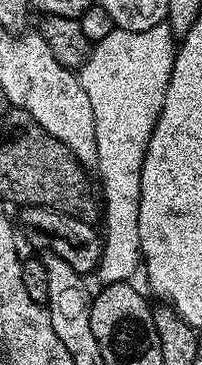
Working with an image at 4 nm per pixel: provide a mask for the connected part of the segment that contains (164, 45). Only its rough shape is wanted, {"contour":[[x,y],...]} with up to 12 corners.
{"contour":[[168,23],[114,27],[79,79],[103,197],[98,285],[142,267],[147,146],[173,69]]}

